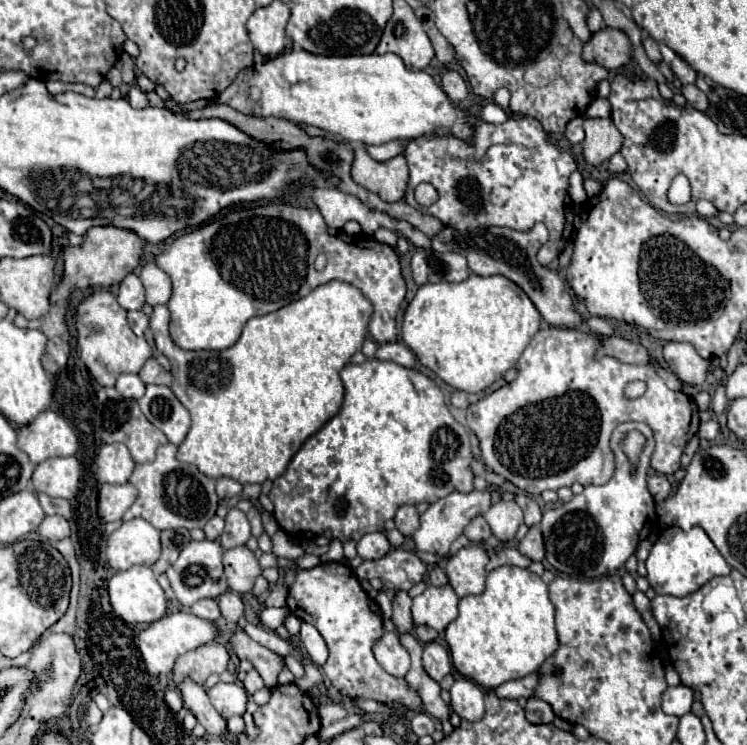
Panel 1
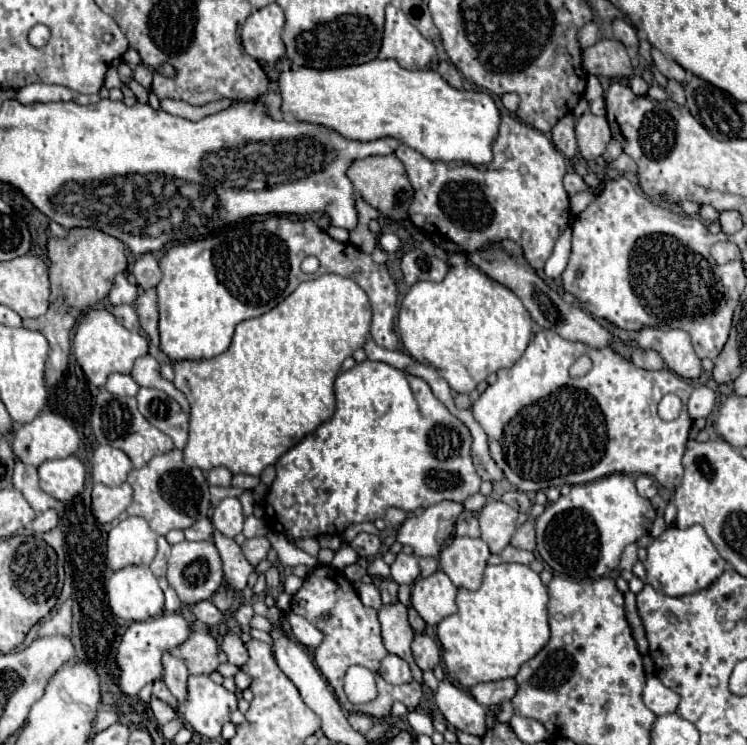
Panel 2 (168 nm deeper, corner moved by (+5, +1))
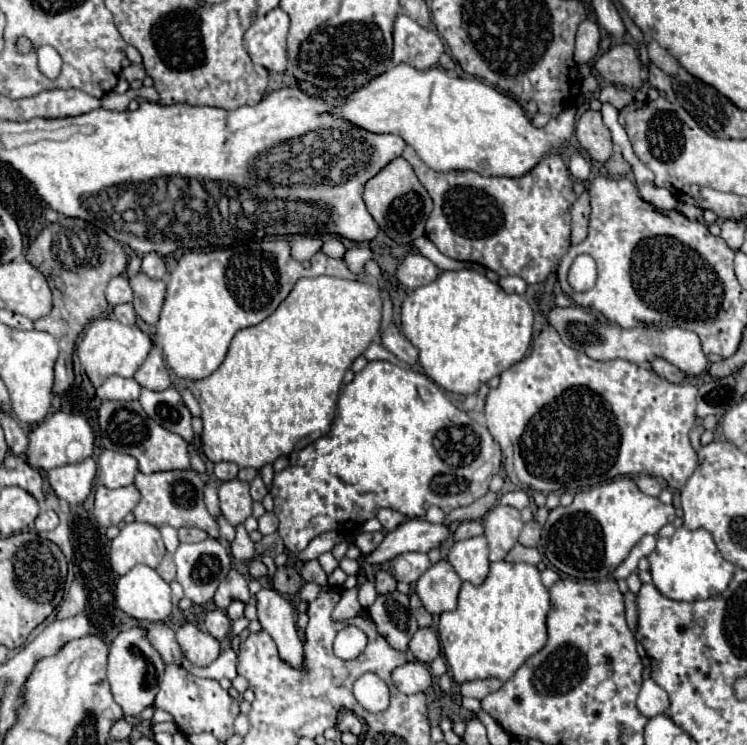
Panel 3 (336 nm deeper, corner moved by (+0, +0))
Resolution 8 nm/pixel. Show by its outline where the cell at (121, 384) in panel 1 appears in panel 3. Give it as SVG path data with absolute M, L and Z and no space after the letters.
M108 377L102 387L98 387L96 395L100 399L110 399L110 401L134 401L140 395L140 385L134 379L126 377Z

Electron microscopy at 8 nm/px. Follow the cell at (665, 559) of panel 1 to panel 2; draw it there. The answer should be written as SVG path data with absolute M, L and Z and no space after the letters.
M671 526L659 538L655 538L653 544L647 548L645 570L647 570L647 582L657 592L677 598L695 594L713 584L723 574L725 560L719 556L707 532L701 526L691 526L685 530Z

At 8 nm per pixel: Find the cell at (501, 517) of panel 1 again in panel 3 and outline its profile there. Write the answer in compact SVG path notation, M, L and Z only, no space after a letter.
M496 505L484 515L482 523L486 527L486 539L490 545L490 561L502 561L516 545L524 527L520 511L508 505Z

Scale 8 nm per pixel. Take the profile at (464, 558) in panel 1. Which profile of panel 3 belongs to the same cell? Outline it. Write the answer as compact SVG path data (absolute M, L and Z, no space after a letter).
M470 537L456 541L448 551L448 563L462 581L482 585L488 575L488 543L484 537Z

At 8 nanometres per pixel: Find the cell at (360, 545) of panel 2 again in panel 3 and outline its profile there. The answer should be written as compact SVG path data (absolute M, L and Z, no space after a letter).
M358 533L356 535L356 539L354 539L354 545L362 551L362 555L370 555L380 543L382 543L382 539L384 539L384 533Z

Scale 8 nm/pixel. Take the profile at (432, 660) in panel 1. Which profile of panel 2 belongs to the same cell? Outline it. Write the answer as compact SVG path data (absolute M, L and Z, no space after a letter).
M425 632L415 634L411 650L413 650L415 662L421 670L433 670L433 666L437 666L441 660L441 652L439 652L437 642L431 636L427 636Z

